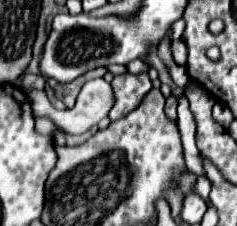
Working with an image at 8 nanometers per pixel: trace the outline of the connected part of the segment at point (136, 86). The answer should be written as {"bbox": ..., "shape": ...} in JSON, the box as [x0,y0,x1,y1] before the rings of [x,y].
{"bbox":[108,74,152,120],"shape":[[[120,74],[114,76],[112,92],[114,92],[114,106],[108,112],[110,120],[120,120],[128,112],[132,112],[140,100],[152,90],[152,82],[148,74]]]}

